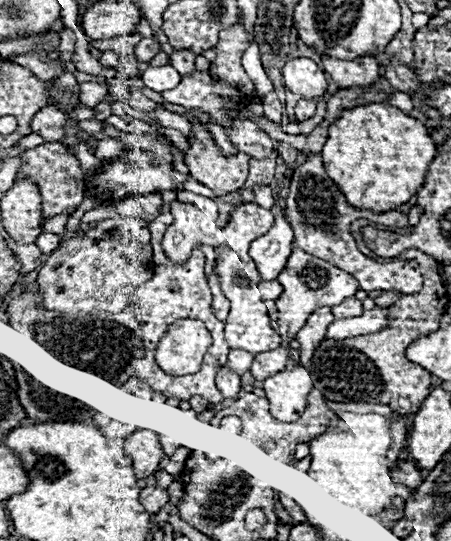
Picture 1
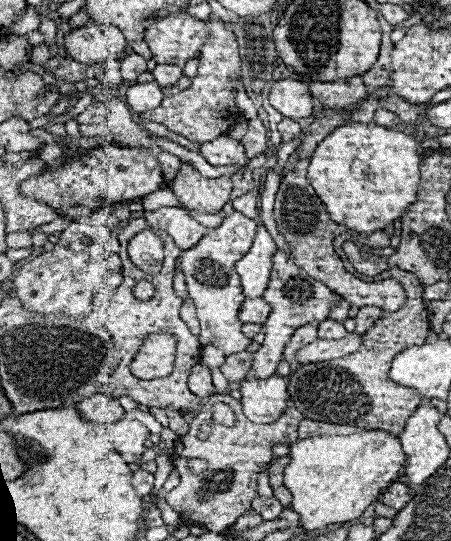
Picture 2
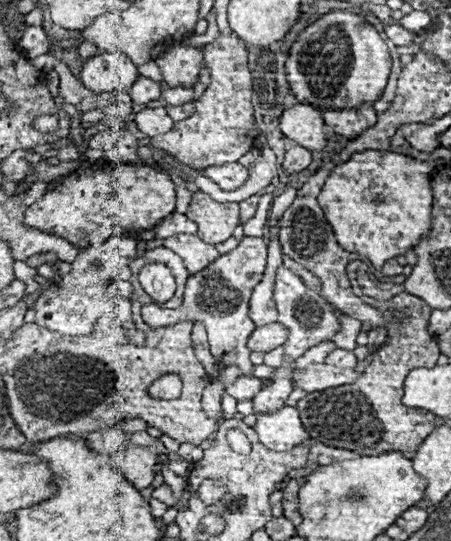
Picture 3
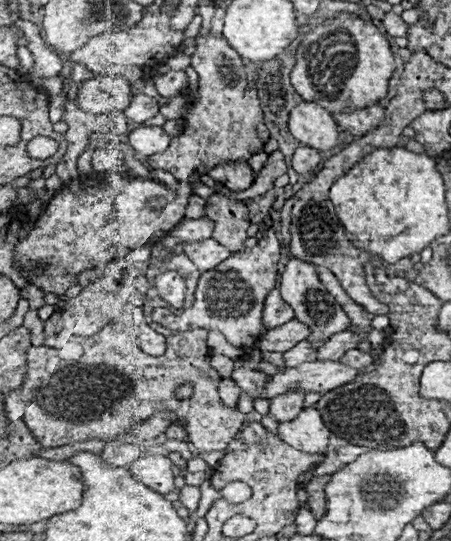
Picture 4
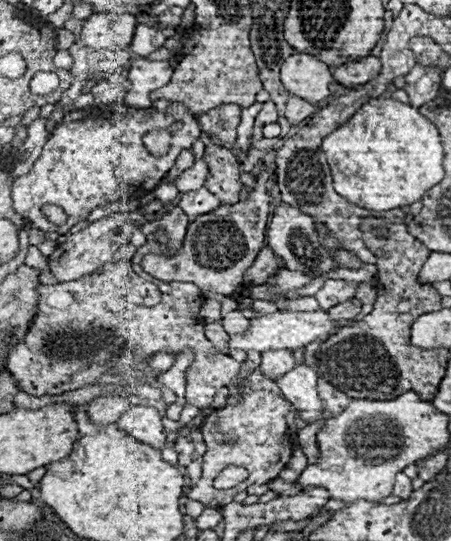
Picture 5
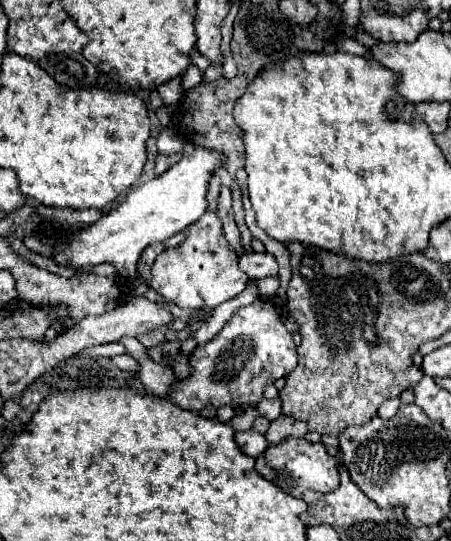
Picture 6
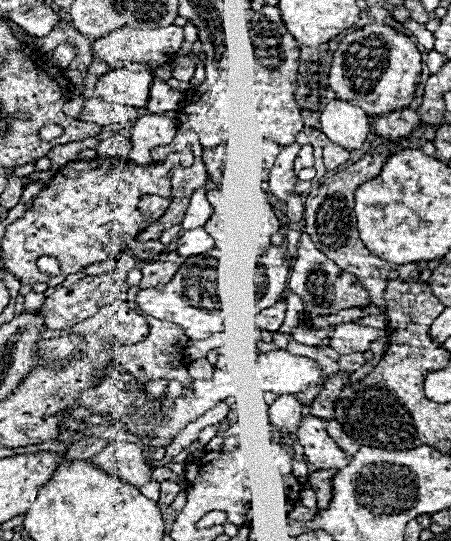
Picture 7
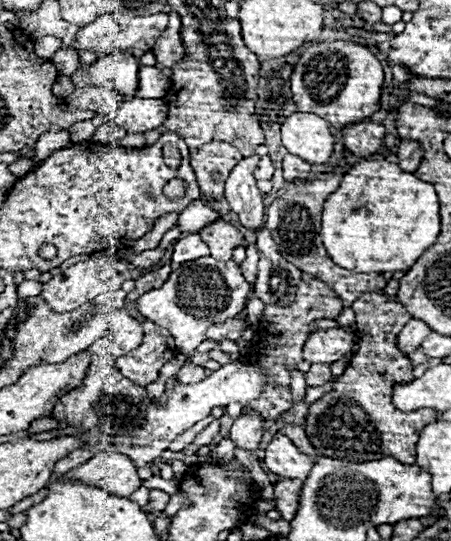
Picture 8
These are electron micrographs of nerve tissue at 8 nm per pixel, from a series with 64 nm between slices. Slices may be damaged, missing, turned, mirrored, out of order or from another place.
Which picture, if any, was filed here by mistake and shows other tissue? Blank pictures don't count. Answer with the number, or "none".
6

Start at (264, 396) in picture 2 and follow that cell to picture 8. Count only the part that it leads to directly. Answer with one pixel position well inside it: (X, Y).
(282, 456)

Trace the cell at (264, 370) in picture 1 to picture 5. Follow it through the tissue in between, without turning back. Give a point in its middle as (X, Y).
(235, 322)

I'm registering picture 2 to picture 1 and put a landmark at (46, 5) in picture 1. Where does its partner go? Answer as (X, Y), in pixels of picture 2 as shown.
(14, 9)

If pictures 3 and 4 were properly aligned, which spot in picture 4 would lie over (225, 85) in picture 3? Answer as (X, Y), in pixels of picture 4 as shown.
(221, 100)

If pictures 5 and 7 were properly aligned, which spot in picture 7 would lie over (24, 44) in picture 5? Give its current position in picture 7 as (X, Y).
(37, 93)

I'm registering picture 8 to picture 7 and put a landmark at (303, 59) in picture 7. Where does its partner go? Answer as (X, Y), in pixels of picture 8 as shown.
(261, 70)

